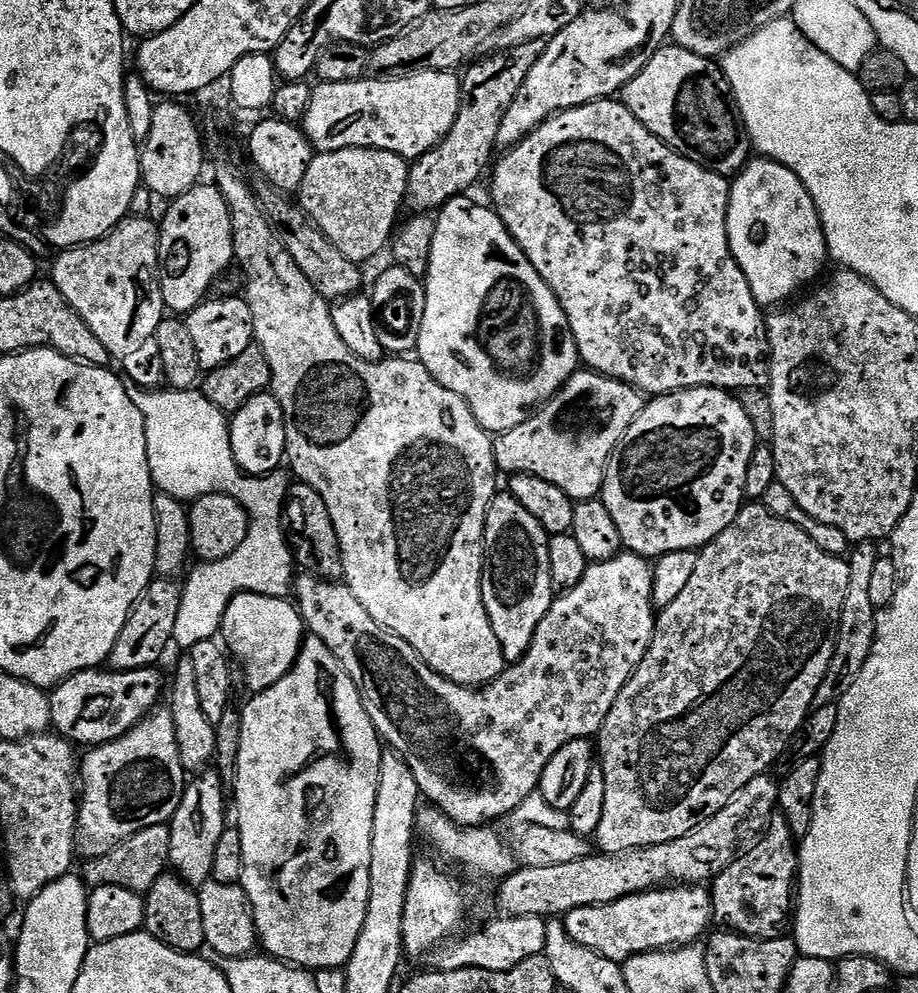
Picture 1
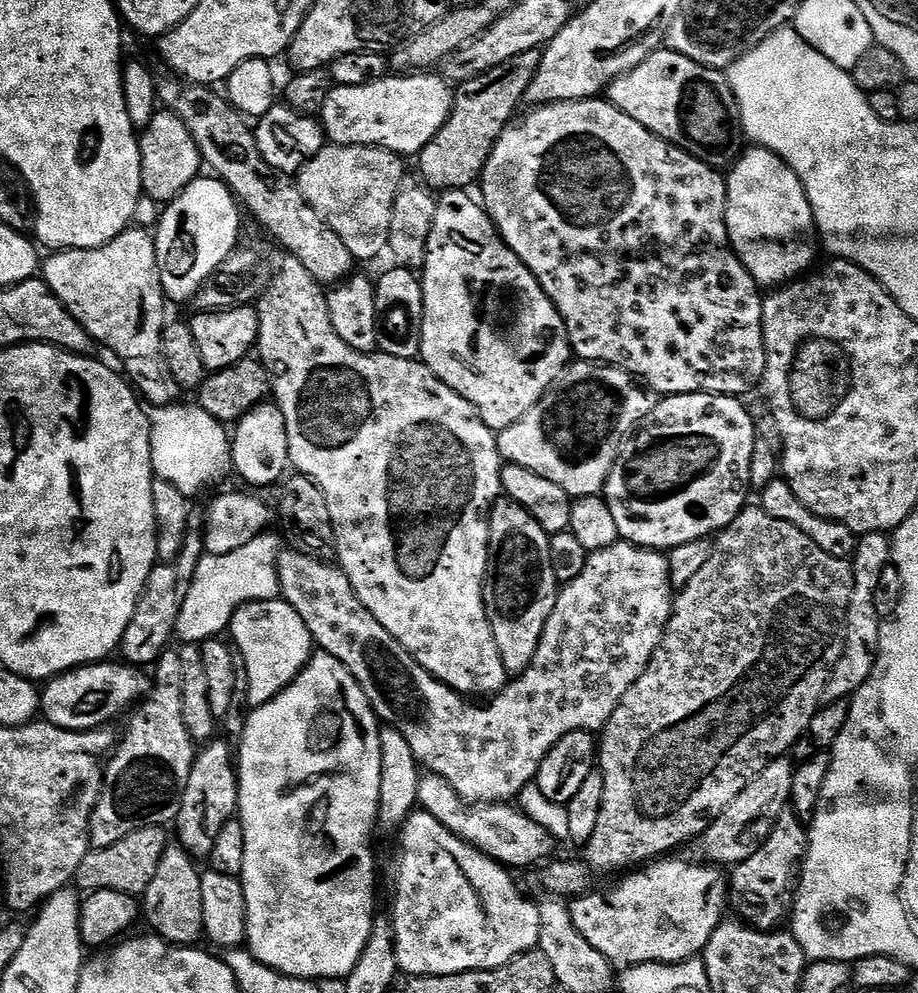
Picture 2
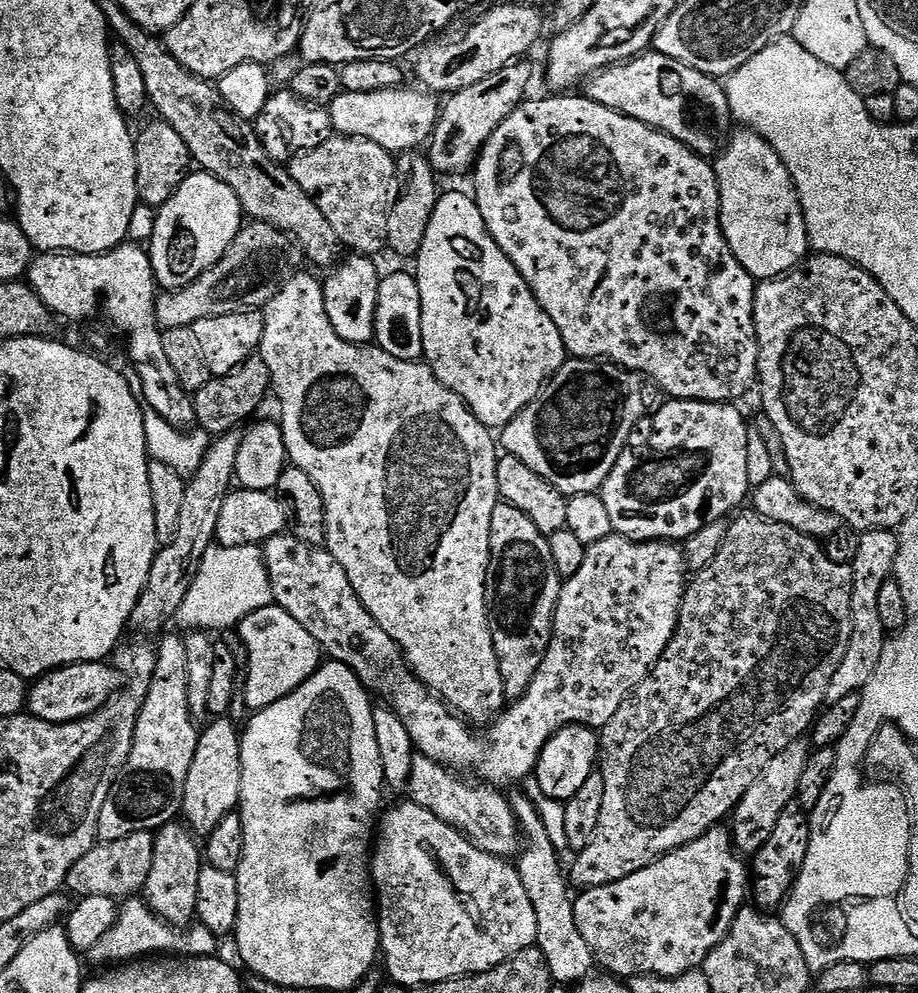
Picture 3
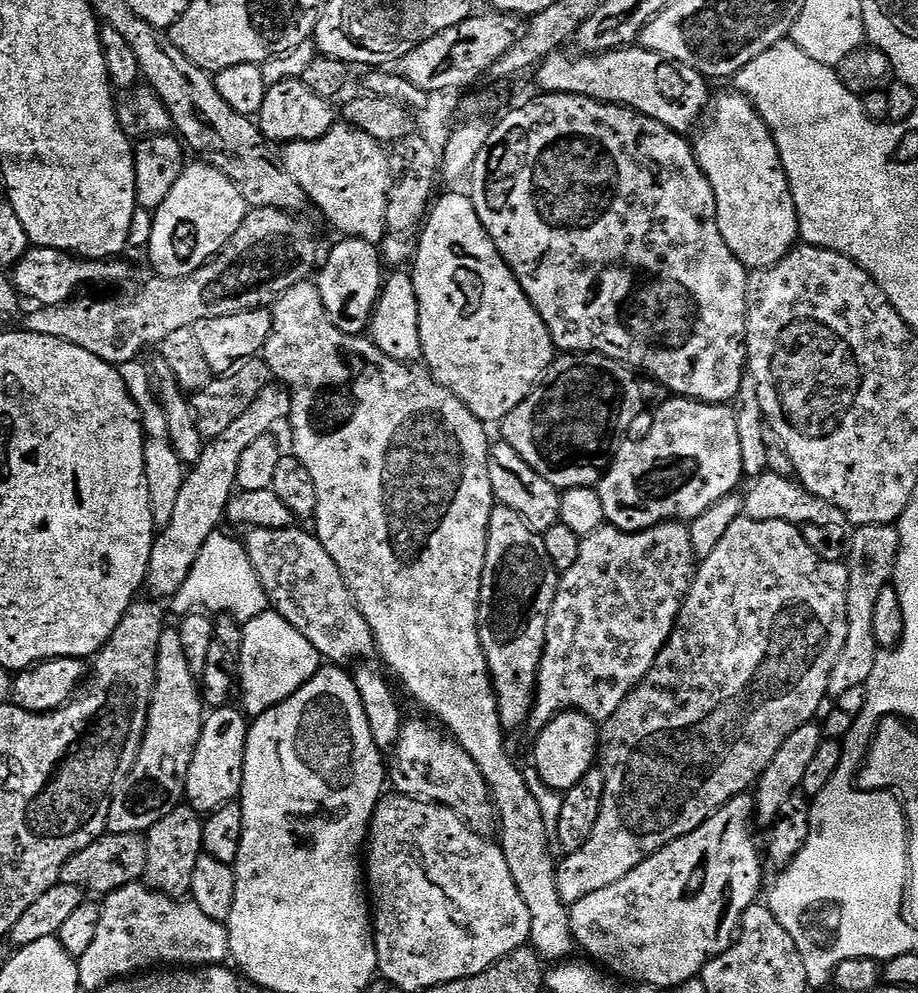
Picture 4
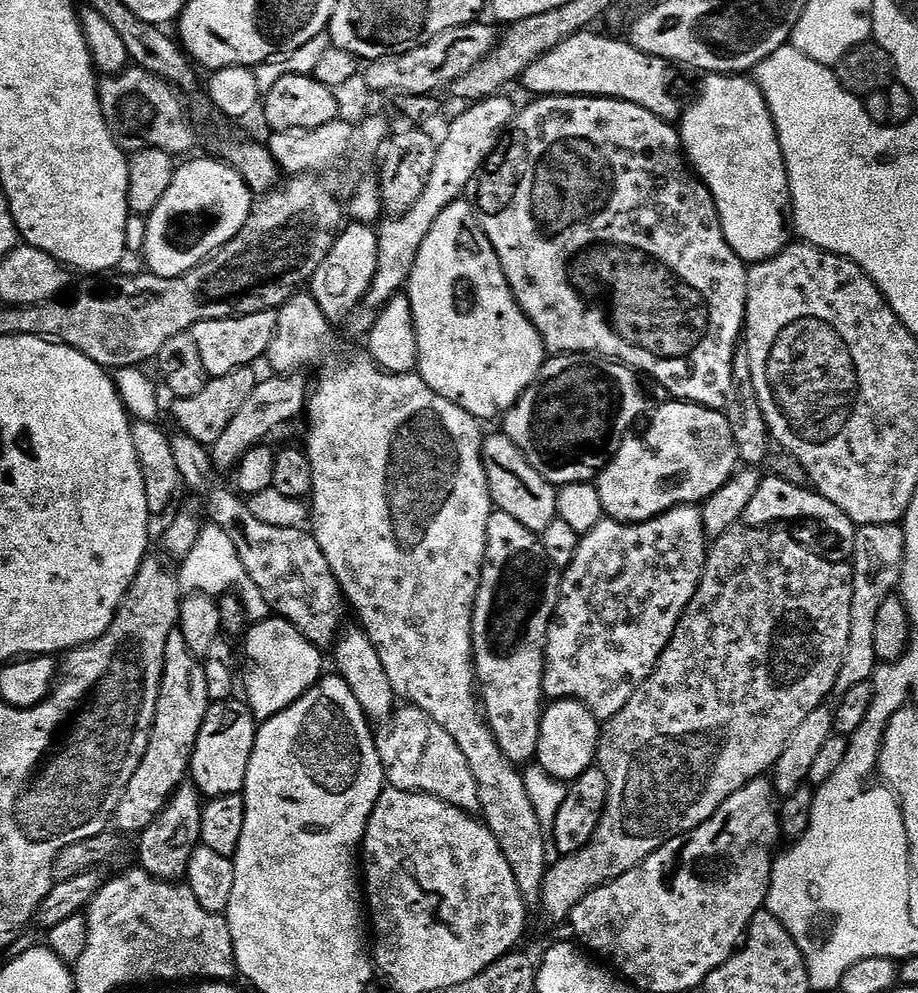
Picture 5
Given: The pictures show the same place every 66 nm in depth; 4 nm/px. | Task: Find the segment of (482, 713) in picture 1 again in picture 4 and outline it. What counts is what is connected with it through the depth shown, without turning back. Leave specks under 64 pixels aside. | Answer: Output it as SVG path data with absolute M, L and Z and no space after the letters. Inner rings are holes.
M684 522L659 524L641 532L623 532L621 528L605 526L581 539L578 562L574 562L574 566L570 566L570 570L561 575L560 584L556 587L554 606L546 622L546 647L544 657L540 659L540 673L536 679L536 698L532 702L532 714L527 722L527 727L533 728L533 733L539 734L555 716L563 712L585 712L590 719L597 722L608 720L614 714L614 710L622 706L622 702L632 693L632 689L644 681L644 675L654 666L658 654L664 648L664 643L670 638L684 598L688 595L688 589L692 587L692 577L696 574L698 558L694 554L689 529L689 525ZM300 526L290 528L253 528L244 537L251 565L266 590L269 603L280 616L294 626L320 652L321 657L328 662L344 662L340 660L360 660L363 656L377 655L376 641L372 639L372 631L358 606L354 602L351 590L342 578L342 570L334 566L334 558L326 554L322 542L317 540L311 531L303 532Z

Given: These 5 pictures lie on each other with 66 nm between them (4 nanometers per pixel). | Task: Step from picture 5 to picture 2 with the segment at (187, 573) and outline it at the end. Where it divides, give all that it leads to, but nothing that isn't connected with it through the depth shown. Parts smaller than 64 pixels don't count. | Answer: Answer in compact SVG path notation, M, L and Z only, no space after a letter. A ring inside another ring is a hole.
M268 535L254 537L250 542L246 542L246 546L242 546L242 550L234 550L225 556L213 556L198 562L190 594L186 594L186 602L182 602L182 610L176 623L175 635L179 639L181 636L184 644L200 646L205 640L227 633L232 616L242 605L259 600L274 600L281 595L277 555L282 544L279 539L276 541Z

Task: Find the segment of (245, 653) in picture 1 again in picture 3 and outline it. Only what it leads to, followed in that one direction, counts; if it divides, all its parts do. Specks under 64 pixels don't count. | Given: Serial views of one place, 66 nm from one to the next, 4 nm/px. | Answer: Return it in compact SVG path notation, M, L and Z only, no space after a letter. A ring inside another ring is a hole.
M275 603L266 606L262 610L254 610L254 614L250 614L238 625L238 631L249 654L248 669L244 676L246 678L244 680L243 677L242 680L242 696L244 692L244 704L246 707L252 708L251 710L265 708L282 698L286 698L286 694L290 694L298 686L302 686L302 682L309 680L322 663L320 643L314 638L310 638L307 630L297 620L290 618L290 614L286 610L277 607Z

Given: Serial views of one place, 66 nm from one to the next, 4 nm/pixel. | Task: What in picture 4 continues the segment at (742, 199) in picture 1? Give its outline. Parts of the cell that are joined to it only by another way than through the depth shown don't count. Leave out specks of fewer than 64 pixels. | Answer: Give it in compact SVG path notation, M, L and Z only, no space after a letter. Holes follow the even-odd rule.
M736 90L731 91L725 96L718 97L717 100L715 97L710 119L699 129L700 137L694 140L694 151L700 169L706 174L714 190L718 210L718 230L722 230L722 238L726 238L726 246L730 246L732 253L743 262L745 268L749 270L769 268L782 262L782 258L786 258L801 239L794 194L790 190L788 175L782 166L782 158L778 154L778 146L774 142L772 131L768 129L766 122L747 96Z

